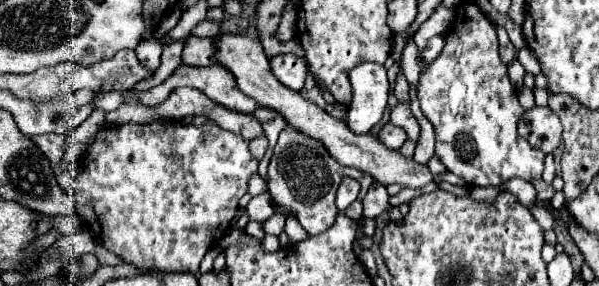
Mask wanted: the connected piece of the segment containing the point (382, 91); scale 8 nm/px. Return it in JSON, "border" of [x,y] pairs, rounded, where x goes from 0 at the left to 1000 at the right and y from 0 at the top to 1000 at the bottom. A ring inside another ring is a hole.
{"border":[[[609,217],[586,245],[589,350],[583,364],[579,441],[596,469],[613,469],[646,378],[649,280],[639,224]]]}

